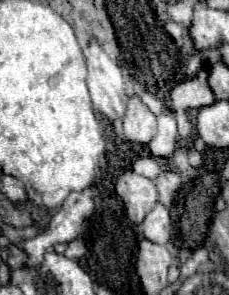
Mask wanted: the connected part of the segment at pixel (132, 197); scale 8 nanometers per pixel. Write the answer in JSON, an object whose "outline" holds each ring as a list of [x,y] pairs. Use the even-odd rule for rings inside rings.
{"outline":[[[126,170],[124,174],[118,176],[116,194],[124,200],[126,216],[132,224],[140,224],[158,202],[154,182],[146,176],[136,174],[134,170]]]}

